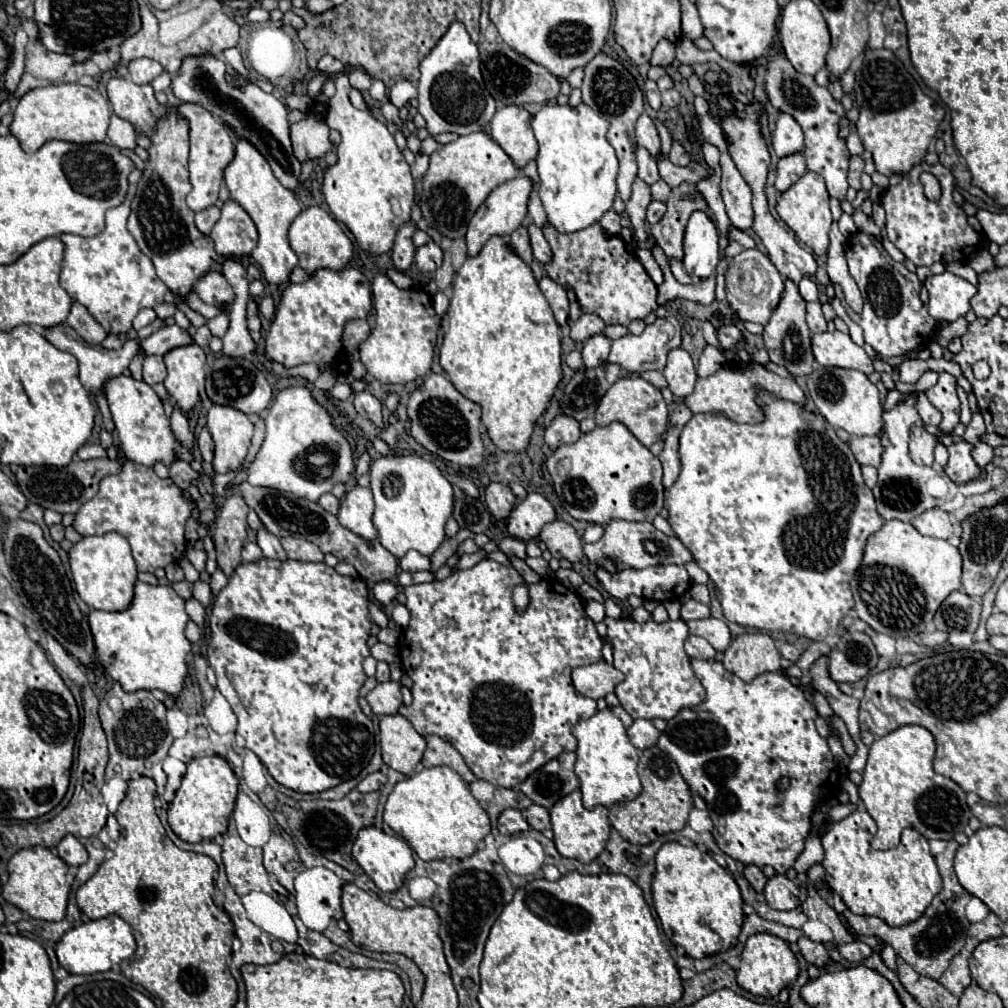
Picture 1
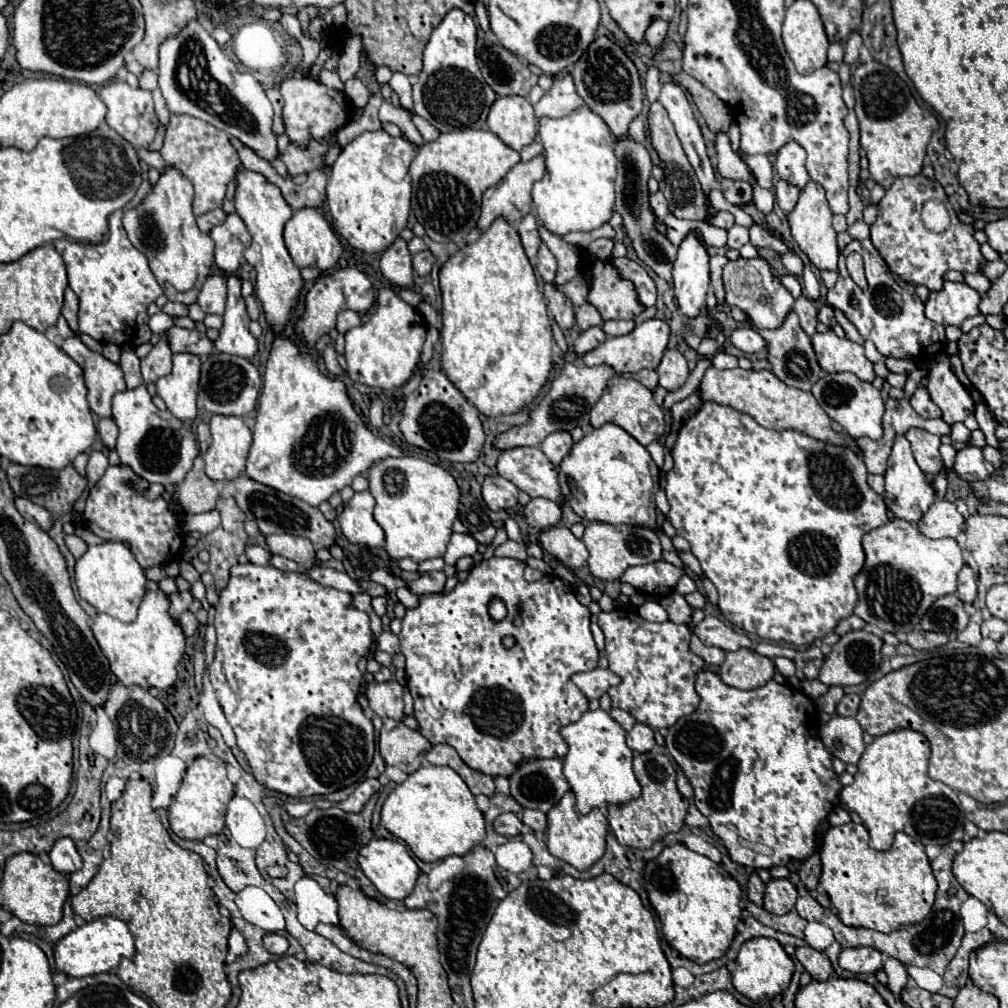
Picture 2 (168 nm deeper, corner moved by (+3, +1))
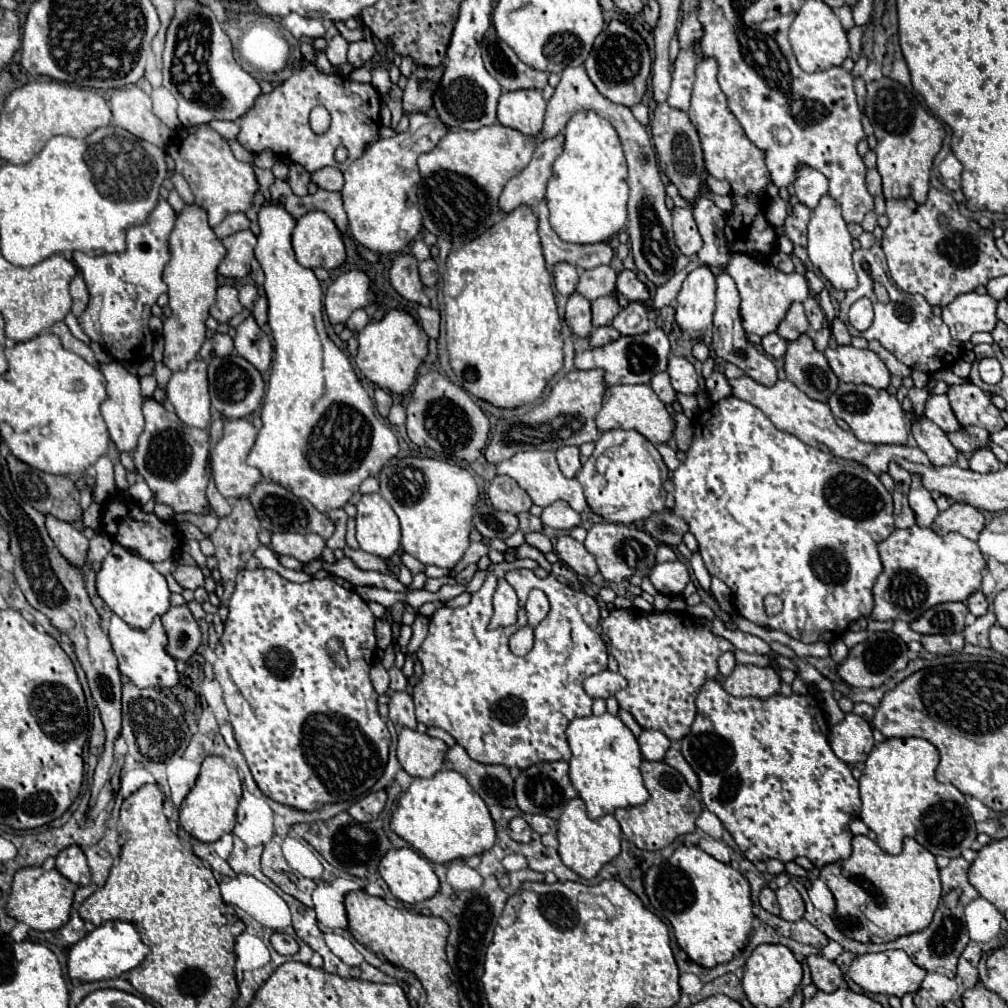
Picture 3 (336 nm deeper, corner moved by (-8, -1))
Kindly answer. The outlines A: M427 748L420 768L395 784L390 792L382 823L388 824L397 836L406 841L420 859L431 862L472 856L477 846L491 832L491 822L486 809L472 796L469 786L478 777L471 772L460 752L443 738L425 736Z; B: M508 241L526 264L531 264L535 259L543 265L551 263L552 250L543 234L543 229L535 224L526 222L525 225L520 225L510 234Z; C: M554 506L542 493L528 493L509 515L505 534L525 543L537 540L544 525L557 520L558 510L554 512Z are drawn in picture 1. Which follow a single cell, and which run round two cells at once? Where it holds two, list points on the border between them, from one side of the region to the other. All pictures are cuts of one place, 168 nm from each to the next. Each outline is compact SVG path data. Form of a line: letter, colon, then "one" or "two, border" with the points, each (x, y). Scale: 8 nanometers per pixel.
A: two, border (420, 767), (447, 765), (467, 783)
B: two, border (526, 224), (529, 244), (534, 259)
C: one

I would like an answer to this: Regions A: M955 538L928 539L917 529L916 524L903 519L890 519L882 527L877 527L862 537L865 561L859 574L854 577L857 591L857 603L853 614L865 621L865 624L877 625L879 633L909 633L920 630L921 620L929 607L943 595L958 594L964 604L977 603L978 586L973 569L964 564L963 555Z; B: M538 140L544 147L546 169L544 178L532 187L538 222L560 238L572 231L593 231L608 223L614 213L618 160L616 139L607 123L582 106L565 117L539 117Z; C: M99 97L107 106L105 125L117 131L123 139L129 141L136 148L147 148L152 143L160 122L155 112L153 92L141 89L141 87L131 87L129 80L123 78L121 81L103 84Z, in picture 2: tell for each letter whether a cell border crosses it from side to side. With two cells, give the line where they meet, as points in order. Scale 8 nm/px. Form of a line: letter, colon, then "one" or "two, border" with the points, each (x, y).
A: two, border (964, 564), (957, 574), (956, 593)
B: one
C: one

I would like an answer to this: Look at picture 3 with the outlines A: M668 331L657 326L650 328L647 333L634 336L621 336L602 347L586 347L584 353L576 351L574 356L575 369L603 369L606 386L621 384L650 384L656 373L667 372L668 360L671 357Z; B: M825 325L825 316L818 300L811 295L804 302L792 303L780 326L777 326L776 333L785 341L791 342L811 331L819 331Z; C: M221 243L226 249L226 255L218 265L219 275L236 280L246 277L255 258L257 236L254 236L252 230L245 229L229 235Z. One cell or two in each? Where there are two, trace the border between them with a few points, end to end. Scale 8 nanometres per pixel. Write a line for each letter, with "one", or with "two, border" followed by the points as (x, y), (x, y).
A: one
B: two, border (803, 302), (804, 313), (812, 330)
C: one

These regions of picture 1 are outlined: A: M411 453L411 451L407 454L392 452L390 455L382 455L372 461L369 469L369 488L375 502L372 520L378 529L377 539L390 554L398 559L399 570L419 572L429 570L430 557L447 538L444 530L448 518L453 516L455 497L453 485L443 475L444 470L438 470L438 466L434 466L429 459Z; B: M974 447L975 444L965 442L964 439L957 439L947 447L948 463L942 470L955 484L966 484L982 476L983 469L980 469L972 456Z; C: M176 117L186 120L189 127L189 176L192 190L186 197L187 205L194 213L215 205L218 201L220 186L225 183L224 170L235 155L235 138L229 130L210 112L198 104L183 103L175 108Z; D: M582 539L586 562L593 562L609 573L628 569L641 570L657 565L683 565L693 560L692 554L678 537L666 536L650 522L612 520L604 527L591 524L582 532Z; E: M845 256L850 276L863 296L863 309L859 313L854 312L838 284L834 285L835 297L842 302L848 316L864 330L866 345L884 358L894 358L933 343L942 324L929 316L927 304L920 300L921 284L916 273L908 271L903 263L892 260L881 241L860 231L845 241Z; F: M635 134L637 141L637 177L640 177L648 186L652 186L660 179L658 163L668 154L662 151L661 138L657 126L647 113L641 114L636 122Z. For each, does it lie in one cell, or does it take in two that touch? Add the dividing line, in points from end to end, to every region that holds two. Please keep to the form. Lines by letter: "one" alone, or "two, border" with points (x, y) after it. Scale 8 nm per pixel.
A: two, border (429, 557), (415, 550), (409, 550), (399, 561)
B: one
C: one
D: two, border (603, 527), (602, 535), (596, 541), (592, 543), (584, 542)
E: one
F: two, border (637, 145), (641, 145), (657, 164)

